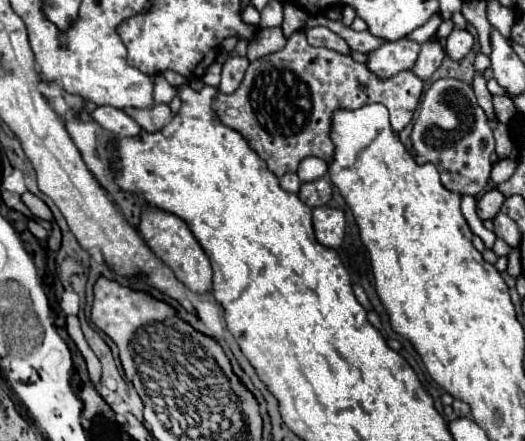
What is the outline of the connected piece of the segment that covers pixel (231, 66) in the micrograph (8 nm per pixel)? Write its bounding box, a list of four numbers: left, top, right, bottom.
[219,57,249,93]

